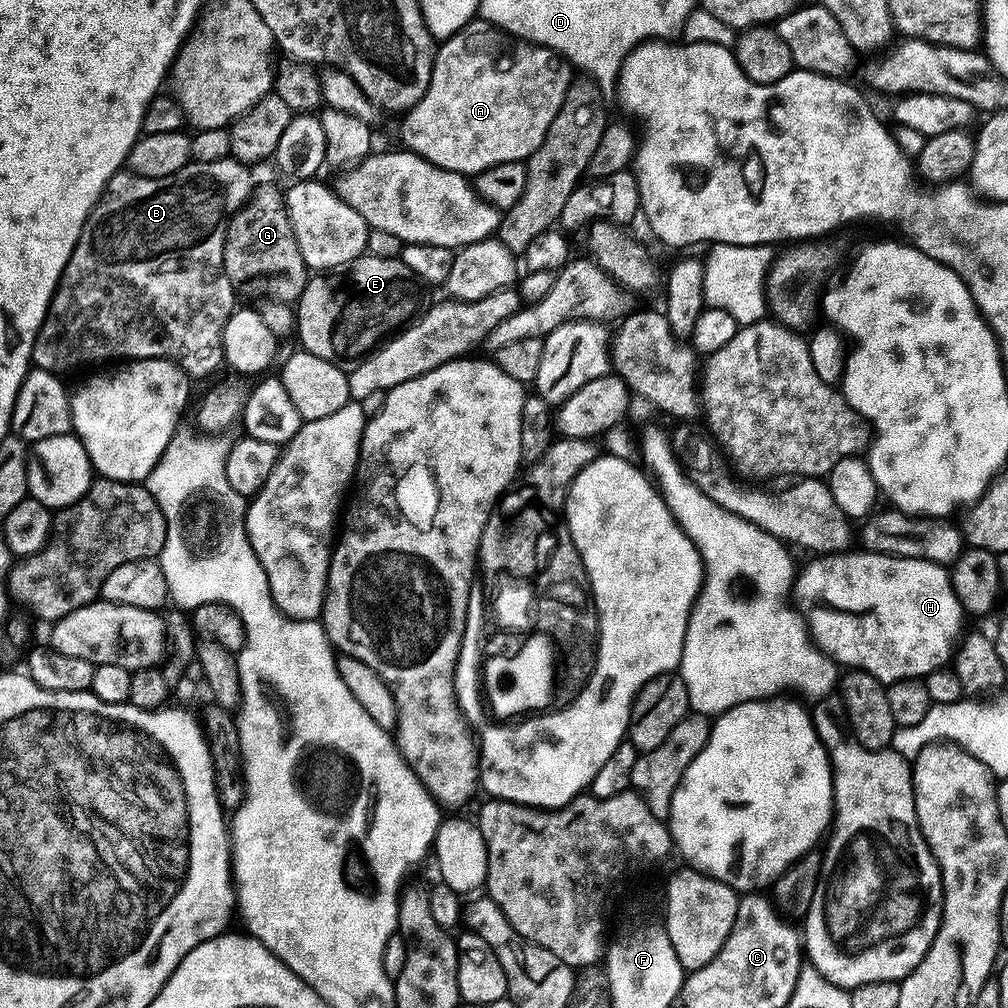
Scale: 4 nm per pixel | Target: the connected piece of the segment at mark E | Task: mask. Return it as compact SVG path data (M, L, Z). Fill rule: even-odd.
M365 254L345 264L342 270L328 275L313 275L294 305L294 328L298 336L300 332L299 347L318 358L326 358L339 368L351 370L361 360L377 352L383 344L399 336L409 324L420 319L426 308L424 291L425 285L400 258L391 260Z

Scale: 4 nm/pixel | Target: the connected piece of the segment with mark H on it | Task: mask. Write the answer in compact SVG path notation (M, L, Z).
M859 551L817 555L809 559L812 561L801 572L799 569L795 573L790 596L796 599L795 607L801 613L808 612L806 629L812 644L832 657L837 665L868 672L885 686L895 680L923 678L945 667L953 655L962 617L949 569L929 560L911 560L909 556Z

